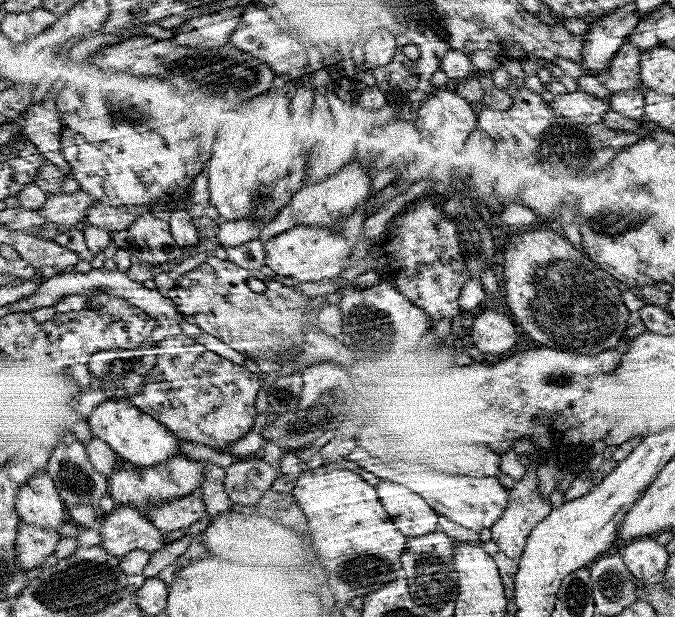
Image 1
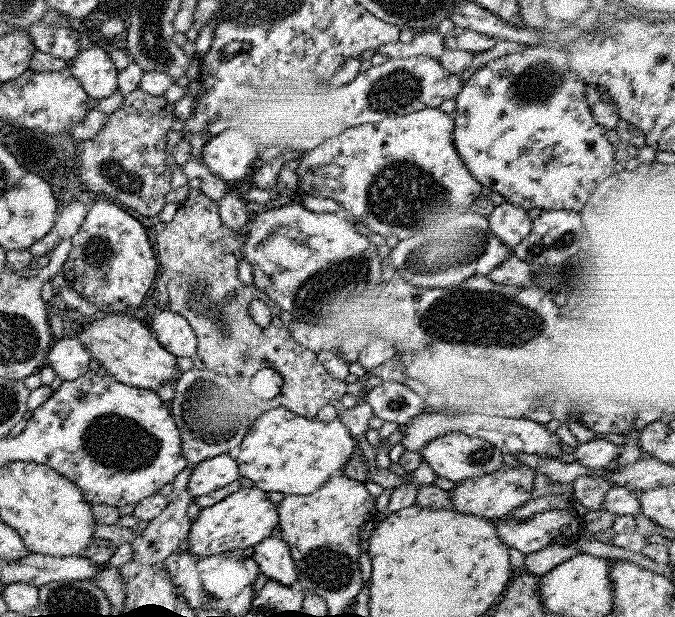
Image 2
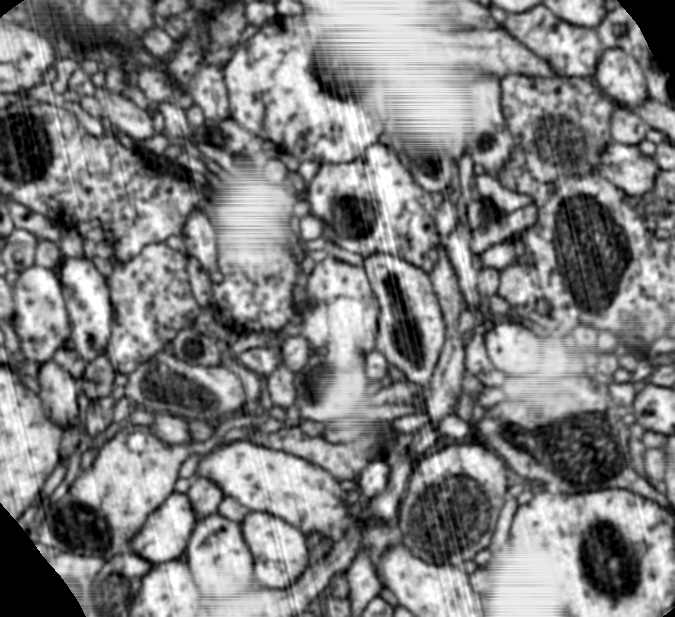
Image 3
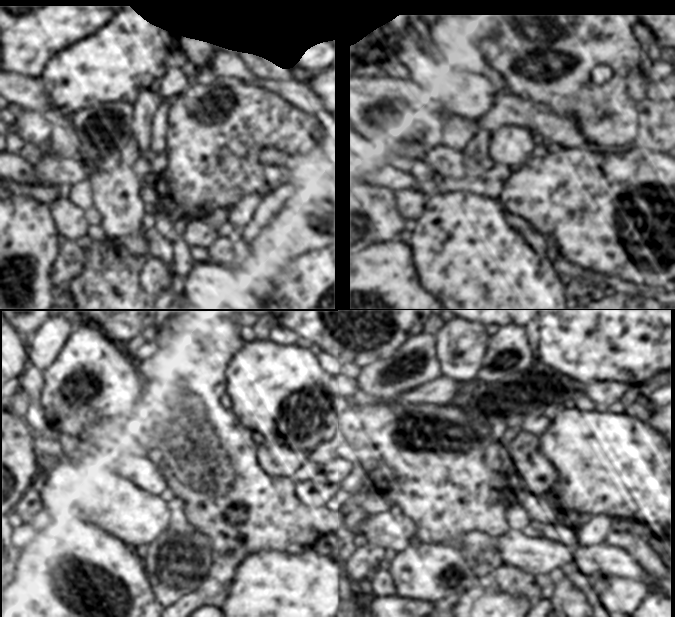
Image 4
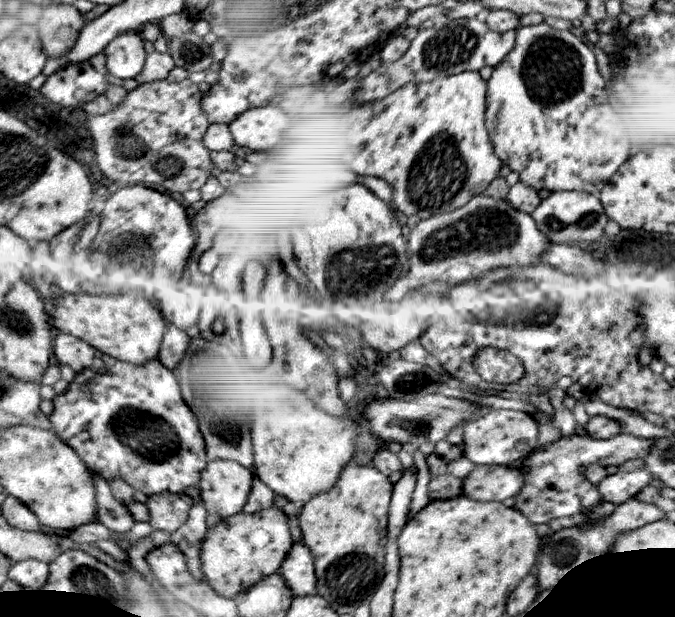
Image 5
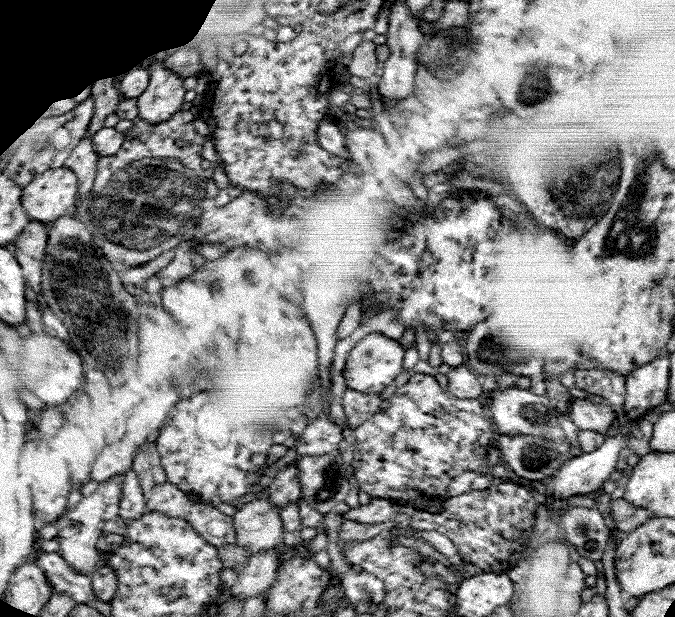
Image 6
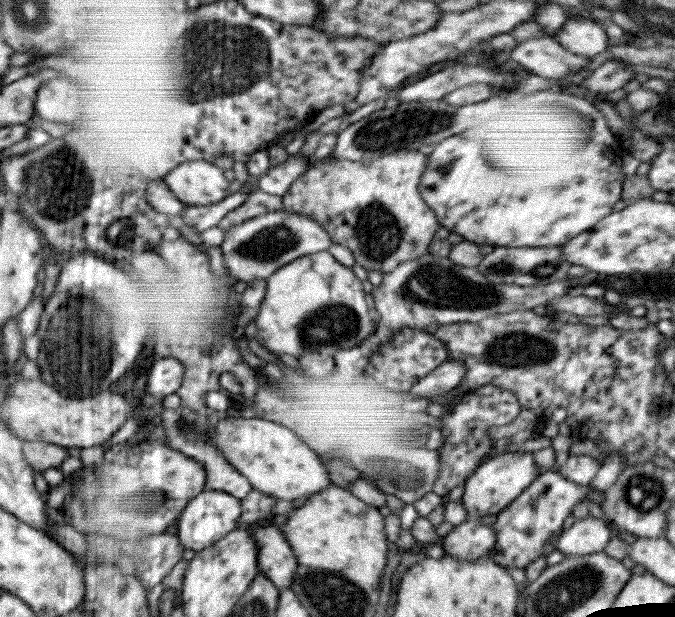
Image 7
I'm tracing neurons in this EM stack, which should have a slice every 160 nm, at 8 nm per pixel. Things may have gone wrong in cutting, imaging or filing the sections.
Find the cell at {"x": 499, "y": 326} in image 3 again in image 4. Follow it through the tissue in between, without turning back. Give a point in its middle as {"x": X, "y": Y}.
{"x": 213, "y": 288}

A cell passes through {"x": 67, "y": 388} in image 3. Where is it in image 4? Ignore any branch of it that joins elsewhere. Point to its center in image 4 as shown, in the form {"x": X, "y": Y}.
{"x": 494, "y": 602}

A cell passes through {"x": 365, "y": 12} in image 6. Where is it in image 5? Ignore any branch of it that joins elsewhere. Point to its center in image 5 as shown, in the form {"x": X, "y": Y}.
{"x": 302, "y": 13}

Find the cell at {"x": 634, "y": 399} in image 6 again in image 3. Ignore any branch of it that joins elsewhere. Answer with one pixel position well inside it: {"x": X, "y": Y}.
{"x": 278, "y": 549}

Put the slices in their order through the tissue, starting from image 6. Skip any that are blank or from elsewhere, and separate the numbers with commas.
6, 1, 3, 7, 5, 2, 4

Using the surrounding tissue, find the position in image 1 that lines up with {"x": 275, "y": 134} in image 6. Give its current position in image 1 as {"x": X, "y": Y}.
{"x": 422, "y": 22}

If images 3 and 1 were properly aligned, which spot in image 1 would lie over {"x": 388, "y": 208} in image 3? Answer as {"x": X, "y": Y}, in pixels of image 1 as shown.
{"x": 275, "y": 152}

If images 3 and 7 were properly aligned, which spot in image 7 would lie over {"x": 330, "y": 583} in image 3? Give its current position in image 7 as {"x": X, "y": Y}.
{"x": 115, "y": 481}

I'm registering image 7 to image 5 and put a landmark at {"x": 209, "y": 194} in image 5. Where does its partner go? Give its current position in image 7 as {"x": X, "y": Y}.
{"x": 166, "y": 263}

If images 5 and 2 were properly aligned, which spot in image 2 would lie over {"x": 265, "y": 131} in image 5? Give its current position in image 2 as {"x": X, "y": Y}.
{"x": 223, "y": 153}

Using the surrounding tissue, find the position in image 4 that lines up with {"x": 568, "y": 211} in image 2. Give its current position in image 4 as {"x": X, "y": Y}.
{"x": 510, "y": 330}

